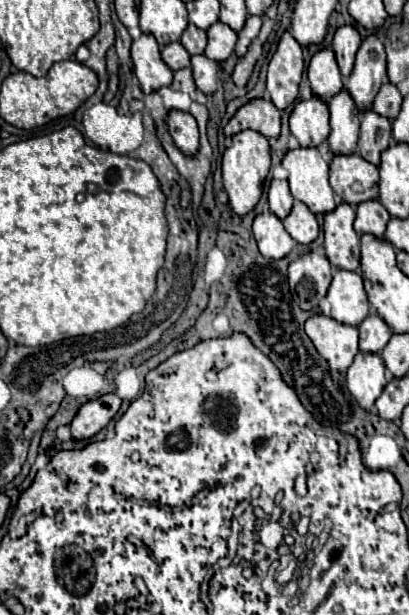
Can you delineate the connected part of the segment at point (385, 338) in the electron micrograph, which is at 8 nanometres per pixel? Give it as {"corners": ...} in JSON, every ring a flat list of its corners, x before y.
{"corners":[[378,315,366,317,366,321,358,325,358,333,360,333,360,351,364,353,380,353,392,337,390,327]]}

